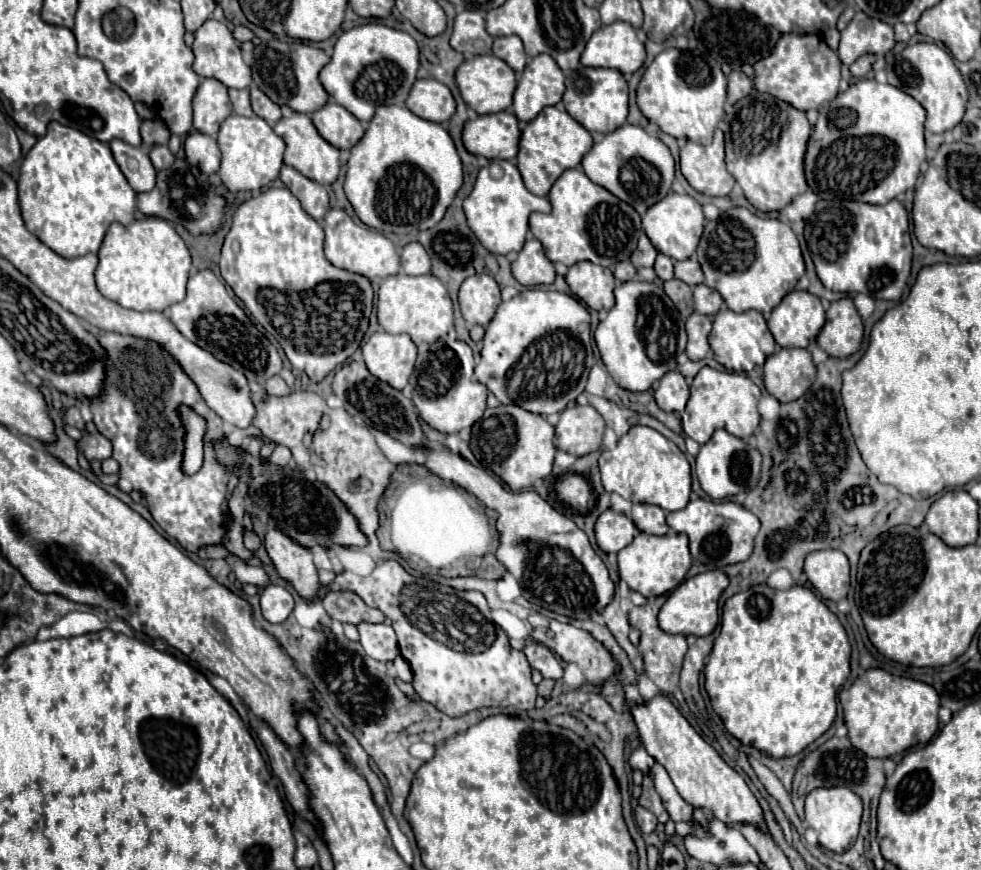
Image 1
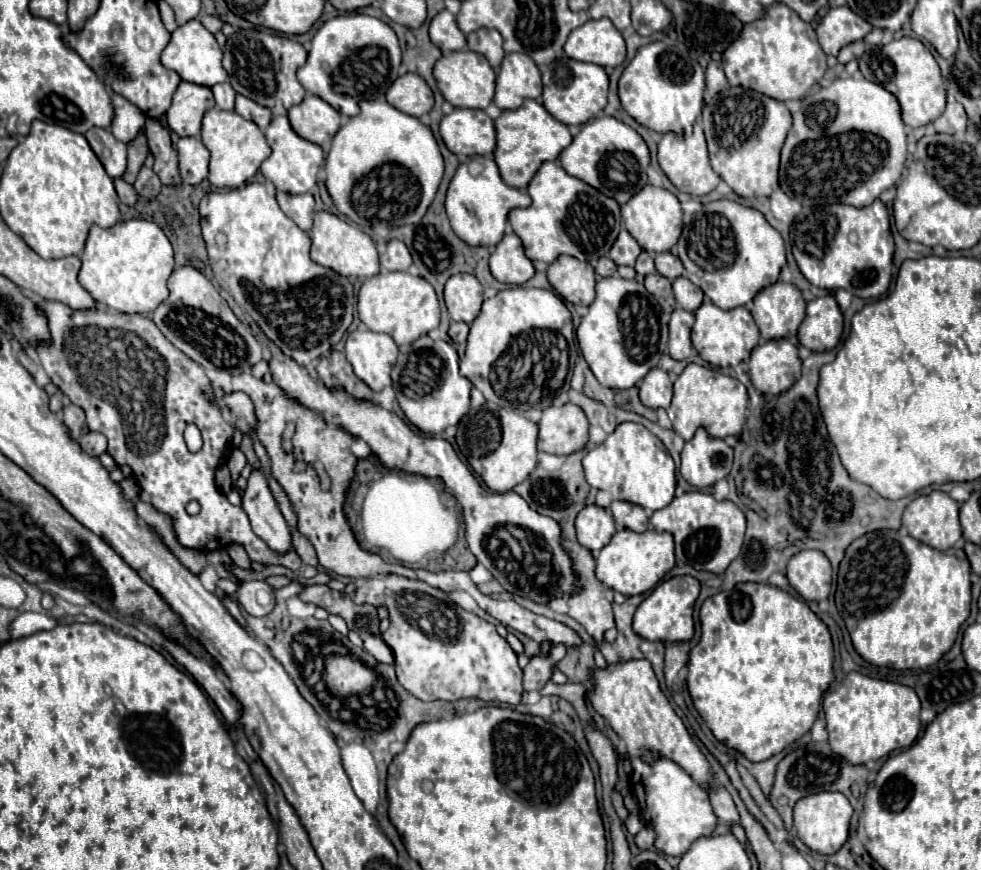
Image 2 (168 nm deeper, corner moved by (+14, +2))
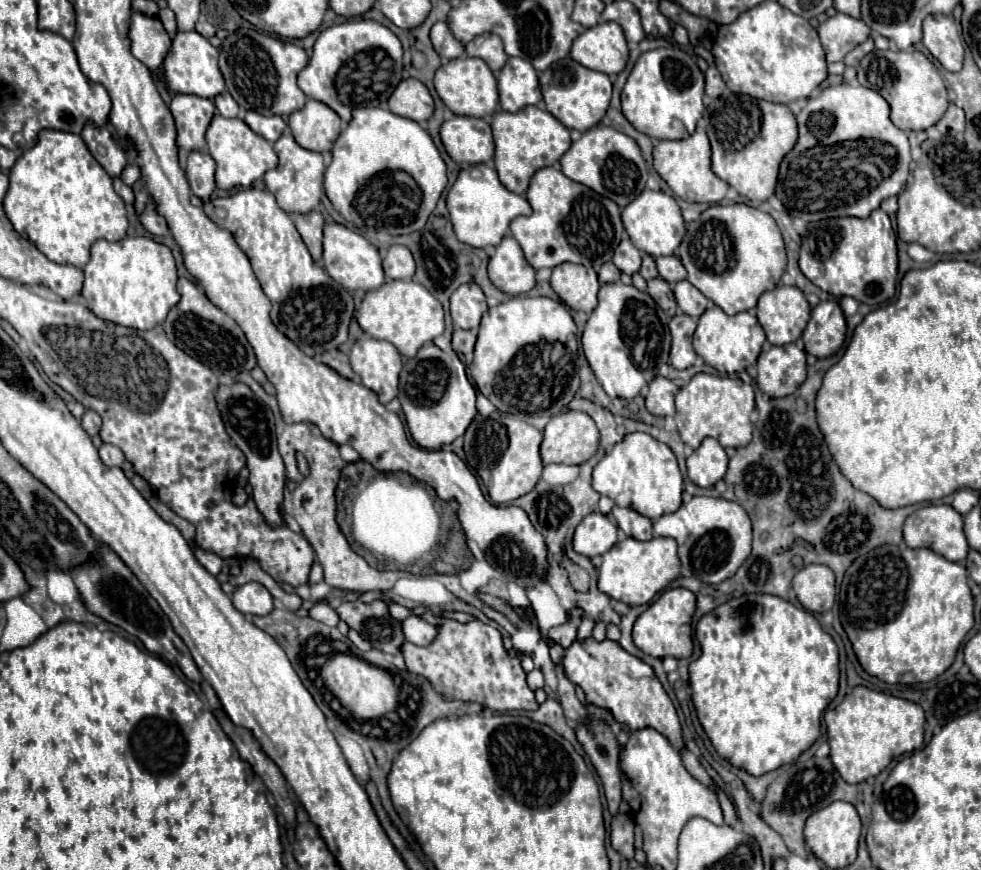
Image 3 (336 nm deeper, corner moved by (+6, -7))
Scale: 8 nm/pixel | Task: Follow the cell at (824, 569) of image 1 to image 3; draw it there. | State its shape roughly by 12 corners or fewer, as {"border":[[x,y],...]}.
{"border":[[806,565],[792,587],[800,605],[824,613],[836,581],[826,565]]}

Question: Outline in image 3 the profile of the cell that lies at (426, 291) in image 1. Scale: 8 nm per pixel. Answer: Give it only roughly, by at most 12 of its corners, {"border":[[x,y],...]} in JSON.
{"border":[[386,281],[356,311],[366,335],[414,357],[444,333],[440,301]]}

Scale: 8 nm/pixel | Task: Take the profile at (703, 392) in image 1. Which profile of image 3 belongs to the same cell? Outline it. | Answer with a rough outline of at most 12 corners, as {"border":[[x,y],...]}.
{"border":[[698,373],[676,395],[678,431],[698,449],[752,439],[754,389]]}

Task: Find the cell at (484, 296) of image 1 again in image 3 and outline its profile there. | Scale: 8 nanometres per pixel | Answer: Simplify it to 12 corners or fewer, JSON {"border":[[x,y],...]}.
{"border":[[476,283],[458,287],[450,297],[454,325],[478,329],[486,297]]}

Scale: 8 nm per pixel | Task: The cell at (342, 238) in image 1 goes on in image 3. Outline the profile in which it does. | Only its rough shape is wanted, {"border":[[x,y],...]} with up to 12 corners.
{"border":[[324,227],[324,271],[344,289],[384,283],[378,249]]}

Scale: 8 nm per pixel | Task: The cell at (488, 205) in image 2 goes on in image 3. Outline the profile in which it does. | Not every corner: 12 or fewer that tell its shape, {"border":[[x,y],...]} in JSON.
{"border":[[492,164],[462,169],[446,197],[460,241],[498,245],[528,201]]}

